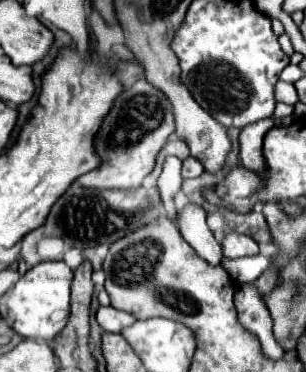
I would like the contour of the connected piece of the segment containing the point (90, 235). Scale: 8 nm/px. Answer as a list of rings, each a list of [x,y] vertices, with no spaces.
[[[75,183],[65,191],[63,197],[51,207],[45,223],[23,237],[21,241],[21,259],[27,267],[39,263],[37,243],[45,237],[61,237],[67,247],[87,249],[101,243],[115,243],[123,235],[135,231],[135,227],[143,227],[143,223],[151,223],[161,215],[157,189],[137,189],[137,191],[83,191],[83,187],[75,187]]]

